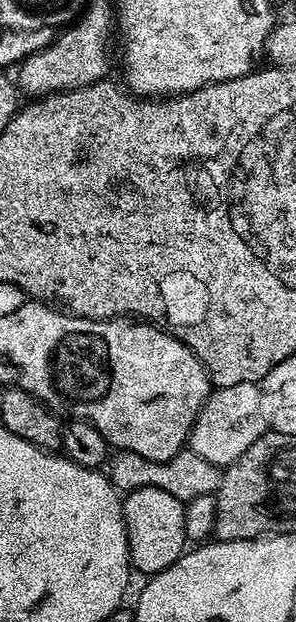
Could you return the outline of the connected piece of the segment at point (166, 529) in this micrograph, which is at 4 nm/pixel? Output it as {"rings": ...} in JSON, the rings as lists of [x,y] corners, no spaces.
{"rings":[[[138,488],[123,495],[124,523],[128,537],[128,561],[131,569],[143,576],[151,576],[170,568],[186,553],[185,503],[162,488]]]}

